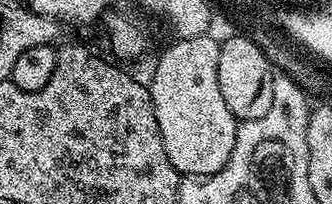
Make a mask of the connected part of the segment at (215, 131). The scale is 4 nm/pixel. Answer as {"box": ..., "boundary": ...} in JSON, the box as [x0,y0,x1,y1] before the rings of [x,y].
{"box":[150,34,238,176],"boundary":[[[199,34],[197,38],[177,37],[175,41],[173,46],[161,52],[150,81],[158,132],[162,132],[162,144],[166,144],[166,156],[170,156],[170,164],[174,164],[182,176],[217,174],[226,160],[230,160],[230,152],[234,152],[238,125],[238,119],[230,112],[230,108],[226,108],[226,100],[222,100],[222,88],[218,88],[220,42],[208,34]]]}

